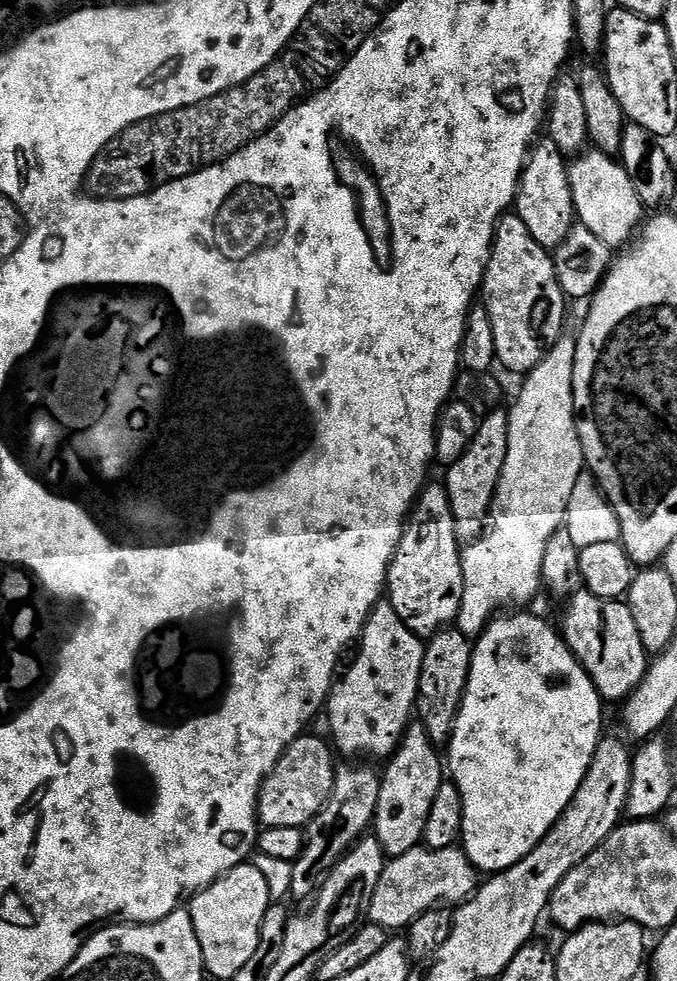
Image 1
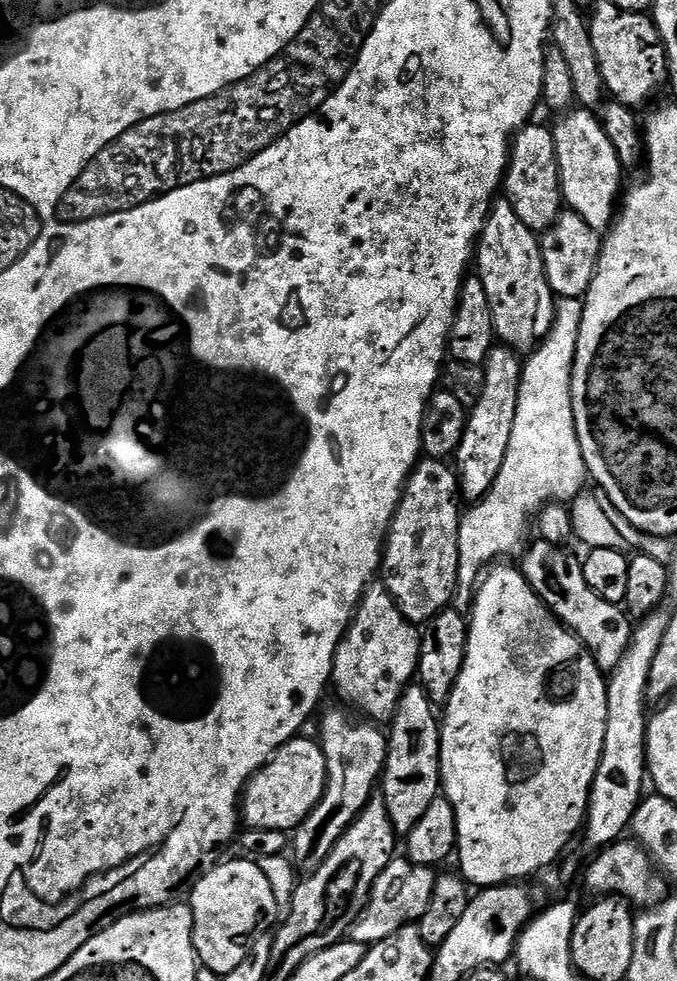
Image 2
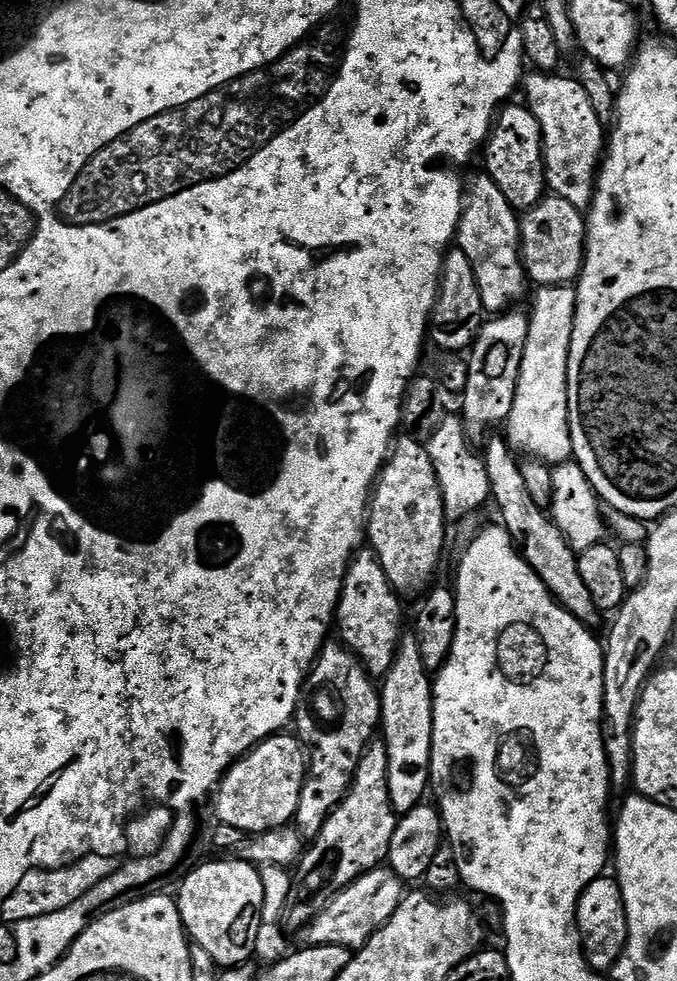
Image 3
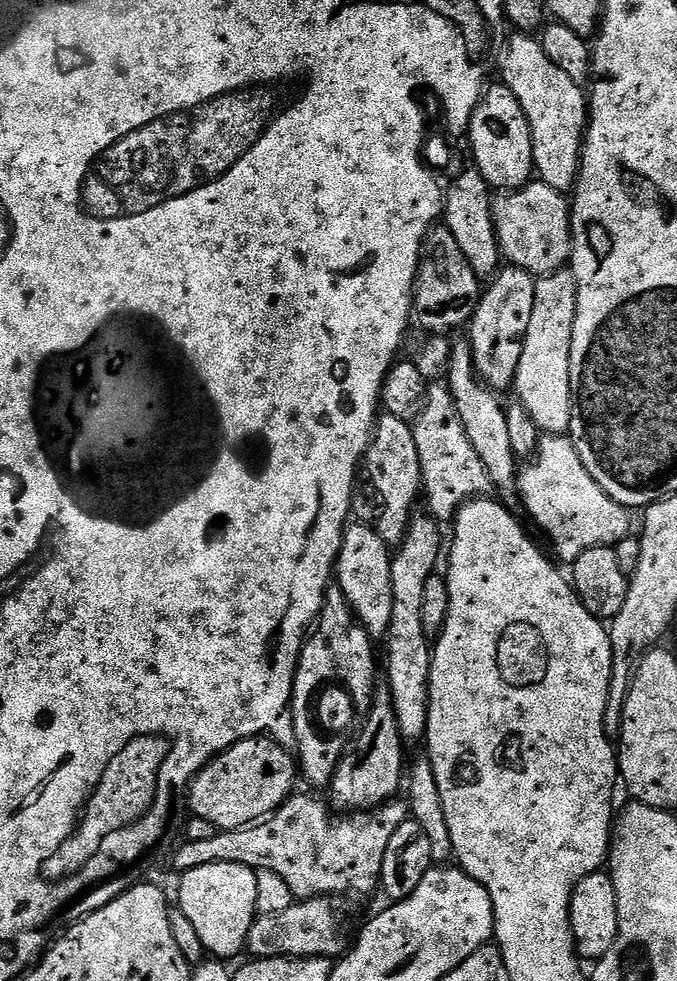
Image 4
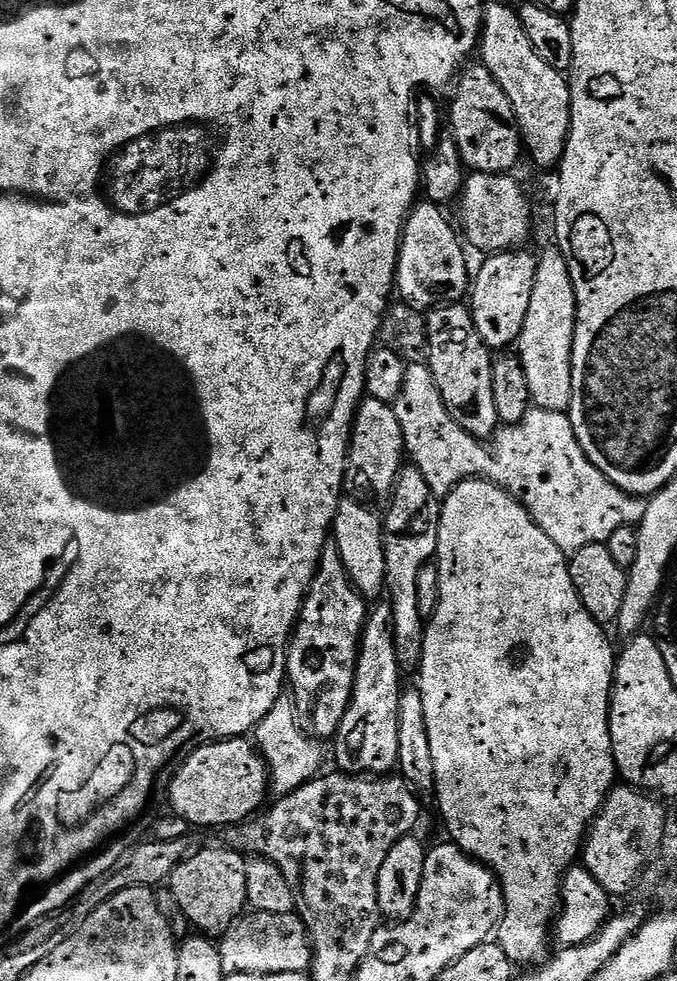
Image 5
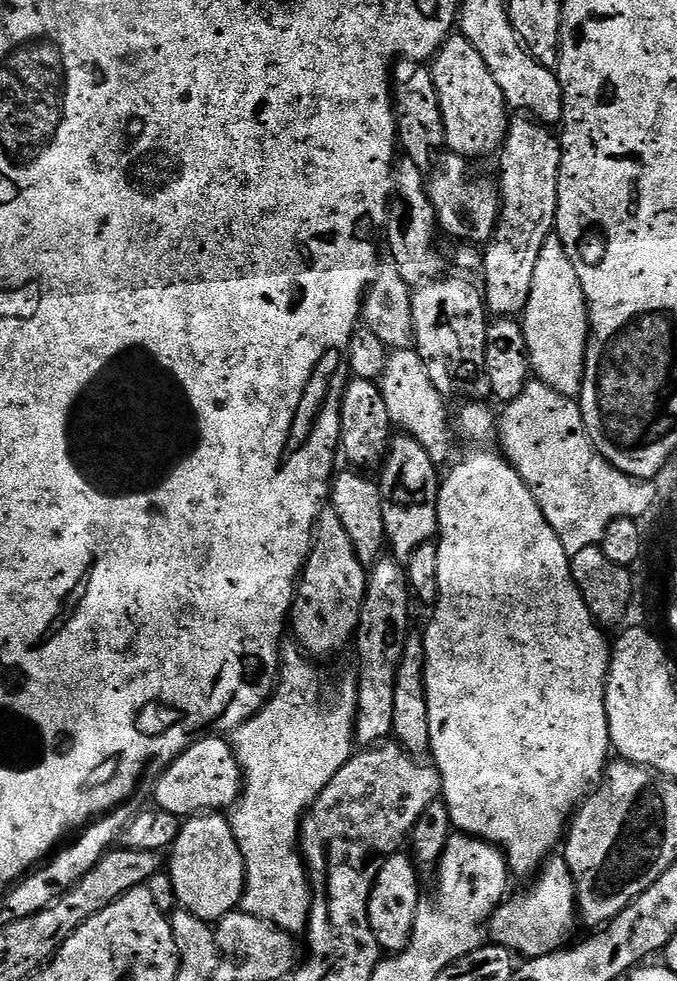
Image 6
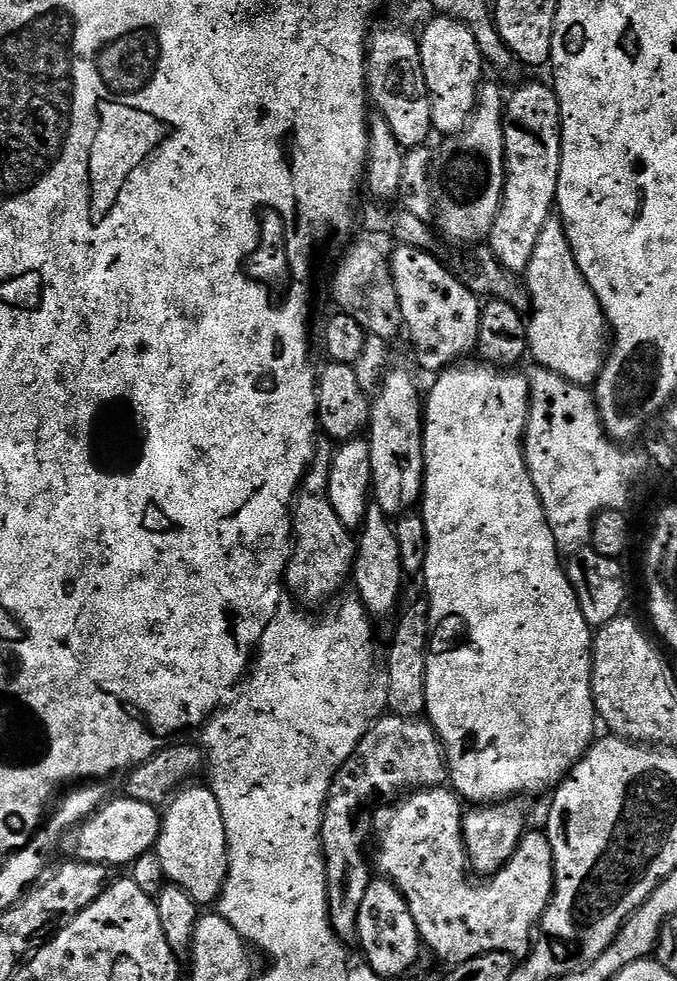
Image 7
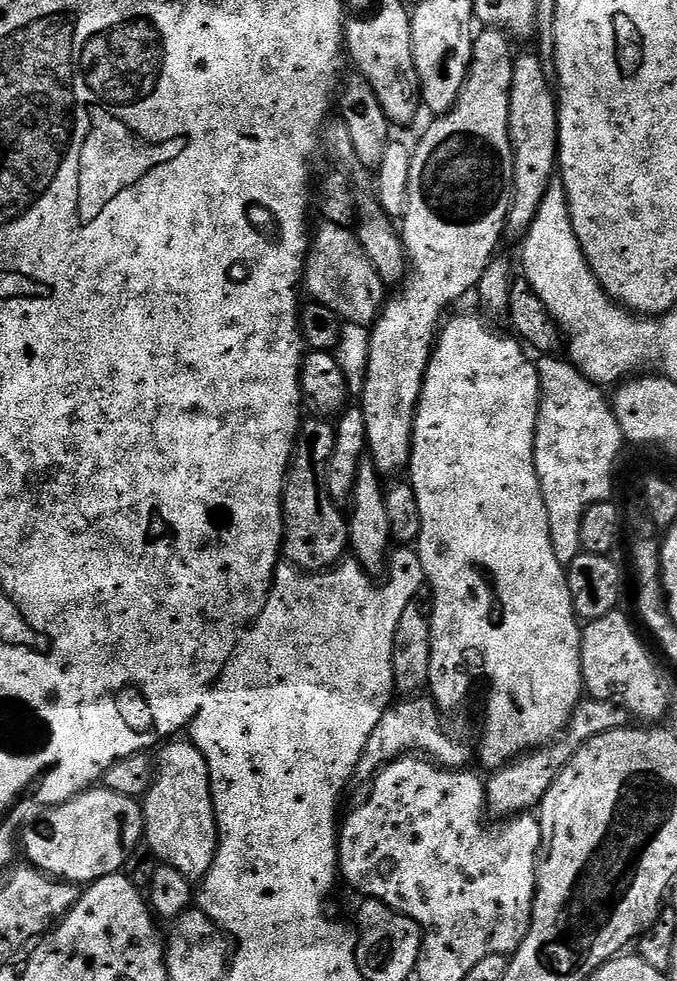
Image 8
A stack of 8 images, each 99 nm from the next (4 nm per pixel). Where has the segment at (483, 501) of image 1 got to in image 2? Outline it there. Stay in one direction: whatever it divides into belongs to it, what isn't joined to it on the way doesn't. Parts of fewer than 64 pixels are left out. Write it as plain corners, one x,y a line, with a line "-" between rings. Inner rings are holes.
507,346
493,347
484,361
484,385
478,402
471,408
462,434
462,442
454,457
454,468
458,473
458,492
468,502
475,502
485,496
502,470
506,458
506,446
510,446
510,434
514,431
514,414
518,410
520,374
522,360

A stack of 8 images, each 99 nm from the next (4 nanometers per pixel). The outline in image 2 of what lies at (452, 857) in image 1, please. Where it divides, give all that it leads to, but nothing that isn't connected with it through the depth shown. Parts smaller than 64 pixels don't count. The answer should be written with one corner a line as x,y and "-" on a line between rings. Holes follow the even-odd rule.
393,858
386,870
378,874
368,899
364,901
363,908
353,920
350,929
351,940
371,946
390,938
390,934
402,930
406,924
413,923
426,910
430,894
436,885
436,878
437,873
431,868
413,864
407,858

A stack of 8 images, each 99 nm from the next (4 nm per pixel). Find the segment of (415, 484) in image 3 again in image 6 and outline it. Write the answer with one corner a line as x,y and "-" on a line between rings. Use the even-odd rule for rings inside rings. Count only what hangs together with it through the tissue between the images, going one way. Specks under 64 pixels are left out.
349,379
340,400
340,447
339,451
356,470
379,469
388,456
388,448
394,439
394,425
386,408
381,385
374,380

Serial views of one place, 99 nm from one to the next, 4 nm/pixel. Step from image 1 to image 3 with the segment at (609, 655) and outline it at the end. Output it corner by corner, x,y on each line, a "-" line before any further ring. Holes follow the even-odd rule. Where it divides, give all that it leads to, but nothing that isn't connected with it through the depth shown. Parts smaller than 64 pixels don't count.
504,438
491,440
483,445
482,459
491,488
491,503
496,503
500,511
499,523
507,528
524,561
531,566
534,574
538,574
538,578
542,578
553,598
583,624
595,625
598,609
594,606
594,598
590,598
590,590
586,590
586,582
582,582
577,553
572,551
570,542
566,542
562,530
558,530
551,515
539,508
534,498
530,498
530,493
526,491
526,478
522,478
521,461
512,445

